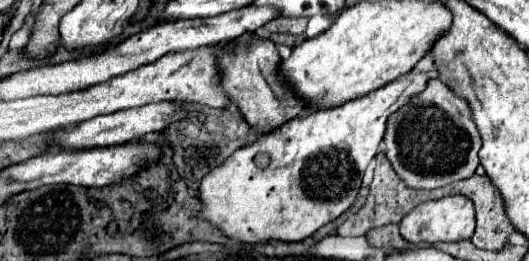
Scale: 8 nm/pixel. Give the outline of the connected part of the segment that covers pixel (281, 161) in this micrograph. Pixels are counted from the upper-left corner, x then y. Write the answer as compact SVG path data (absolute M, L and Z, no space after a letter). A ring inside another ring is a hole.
M414 69L404 77L360 97L350 103L344 103L336 109L322 109L306 113L304 117L296 117L290 123L282 125L278 131L262 135L258 141L244 145L242 149L234 151L230 159L220 165L216 171L208 173L208 177L200 185L200 197L204 209L200 217L210 221L214 227L222 229L226 237L242 243L260 243L260 241L302 241L318 231L322 225L334 221L342 215L358 197L362 173L368 163L374 159L378 145L386 131L386 121L392 113L400 107L408 105L412 97L420 95L426 89L430 79L438 79L438 69ZM258 153L268 153L270 163L268 167L258 167L254 157Z

